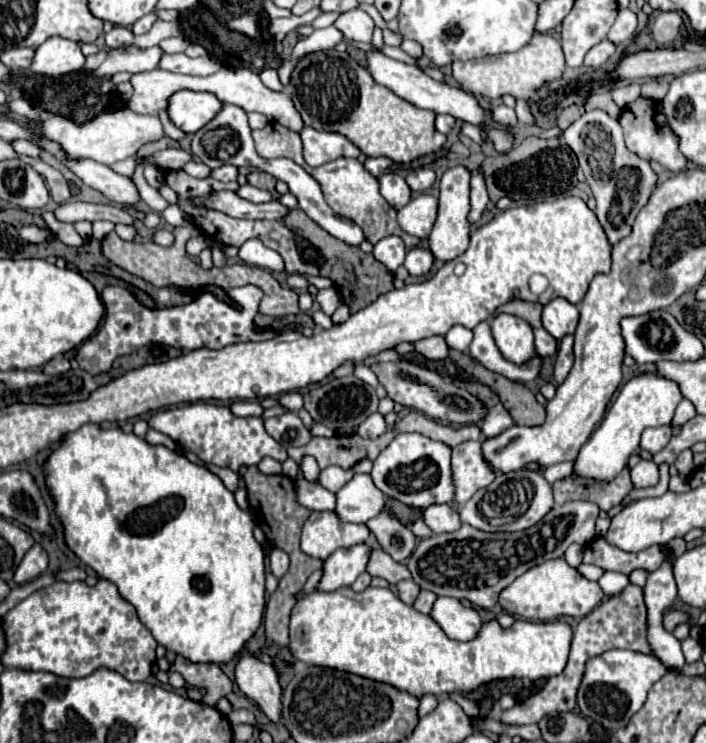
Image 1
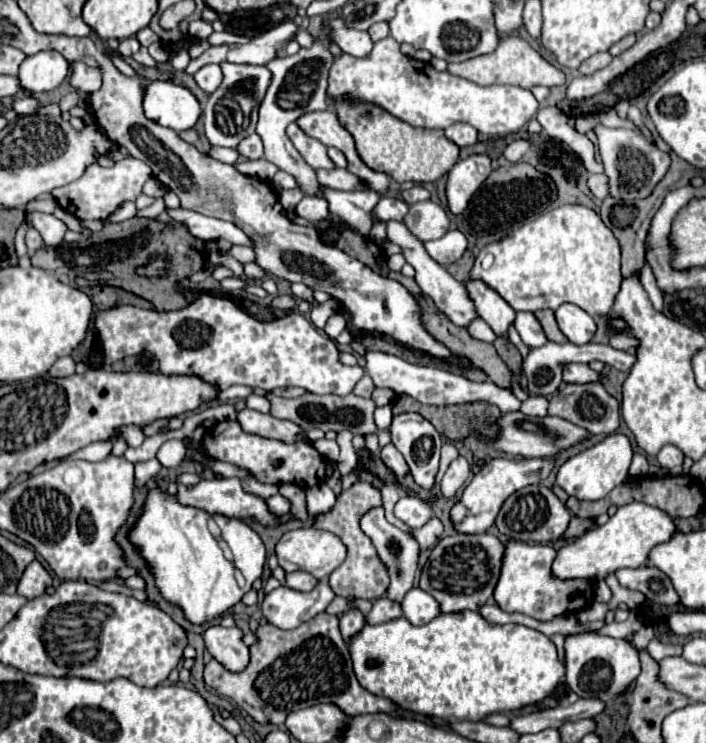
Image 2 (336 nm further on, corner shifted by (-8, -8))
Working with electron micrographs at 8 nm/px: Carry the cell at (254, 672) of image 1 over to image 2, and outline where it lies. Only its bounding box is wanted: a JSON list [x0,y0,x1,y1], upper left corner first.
[204,626,250,672]

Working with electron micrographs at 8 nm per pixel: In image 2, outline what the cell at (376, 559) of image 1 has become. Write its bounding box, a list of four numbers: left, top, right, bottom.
[316,482,390,600]

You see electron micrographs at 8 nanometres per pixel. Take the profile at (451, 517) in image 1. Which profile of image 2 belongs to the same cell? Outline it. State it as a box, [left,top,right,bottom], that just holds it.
[394,496,434,528]

